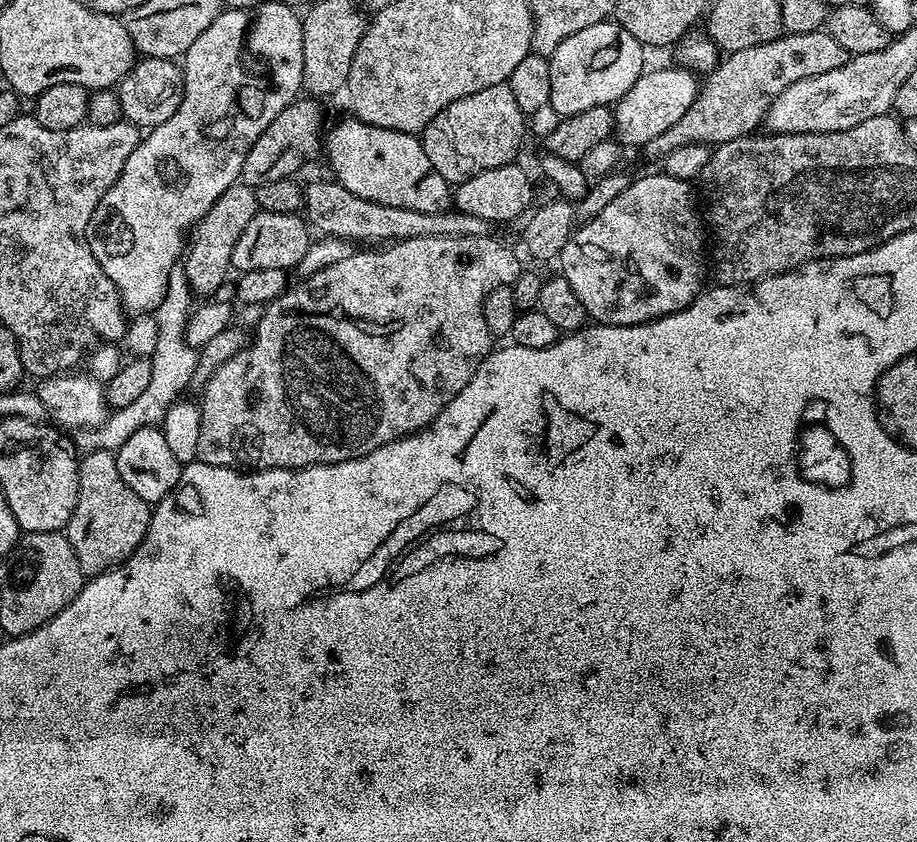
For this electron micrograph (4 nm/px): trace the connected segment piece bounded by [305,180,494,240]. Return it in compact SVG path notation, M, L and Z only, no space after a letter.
M316 180L308 184L305 189L305 205L309 223L313 229L322 230L321 233L335 237L346 237L350 240L356 238L386 238L385 240L409 240L410 238L430 236L487 236L493 233L493 221L480 218L477 215L466 214L459 210L441 210L438 212L414 211L409 208L388 207L385 204L374 203L352 194L338 182L330 180Z

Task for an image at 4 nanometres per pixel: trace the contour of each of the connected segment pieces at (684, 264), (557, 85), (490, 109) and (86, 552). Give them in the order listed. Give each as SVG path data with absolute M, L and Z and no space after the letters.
M657 174L657 176L644 176L641 180L633 179L626 190L622 190L622 194L618 194L618 198L614 198L614 202L610 202L610 206L606 206L601 212L599 212L593 220L590 222L586 222L585 224L579 225L573 231L571 238L566 242L566 246L561 250L558 263L561 264L563 271L566 273L568 277L568 281L570 282L570 286L574 286L574 292L578 294L578 298L582 298L582 302L586 307L588 307L588 315L591 317L593 321L599 322L601 324L646 324L649 320L656 320L659 316L669 316L672 312L677 312L678 310L682 310L688 304L692 303L693 300L696 299L697 296L700 295L702 289L705 287L704 284L704 228L700 225L700 216L702 220L702 212L696 209L696 196L692 193L693 185L686 180L680 180L677 176L665 176L663 174Z
M605 22L586 26L586 30L578 30L578 34L570 34L552 52L550 57L550 98L549 103L558 110L558 114L563 118L573 116L582 110L590 110L594 106L612 106L617 100L624 97L638 82L638 78L644 75L646 65L644 65L645 45L640 40L630 34L622 25L615 22Z
M505 82L498 86L486 86L486 90L478 90L478 94L466 94L466 98L450 102L446 110L439 112L428 123L422 133L422 139L432 165L449 185L455 186L482 170L494 170L498 166L513 163L517 159L520 147L524 144L524 132L526 136L526 113L519 108L510 84Z
M91 449L79 461L78 474L78 506L74 506L74 514L70 518L66 535L70 546L74 546L74 554L78 558L78 566L85 577L101 576L104 572L116 568L130 558L138 550L138 546L146 538L146 530L152 521L153 509L122 480L118 474L118 462L115 453L109 449Z

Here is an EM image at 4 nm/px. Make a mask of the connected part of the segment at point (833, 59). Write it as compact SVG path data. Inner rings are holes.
M826 30L811 32L810 34L794 34L789 32L778 37L776 41L763 42L762 45L747 46L747 48L738 50L731 54L725 55L711 69L712 78L708 86L697 95L696 101L670 126L670 130L662 130L658 138L654 138L647 146L646 152L656 158L663 158L670 154L678 146L690 146L691 144L706 144L709 146L719 146L736 140L739 136L747 136L753 133L759 123L765 121L768 108L794 82L802 78L814 78L818 74L826 74L829 70L838 70L850 59L850 53Z

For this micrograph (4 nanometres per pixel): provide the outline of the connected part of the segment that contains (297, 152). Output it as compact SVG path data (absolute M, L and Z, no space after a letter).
M297 98L288 104L286 110L282 110L282 114L278 114L274 118L274 122L270 122L270 126L266 126L266 130L262 130L258 142L254 142L254 146L250 146L250 154L246 154L244 163L243 183L254 189L260 188L274 178L296 174L303 160L308 160L311 156L318 155L319 152L321 155L322 133L325 128L324 116L320 113L320 104L316 101L319 99L304 99Z

